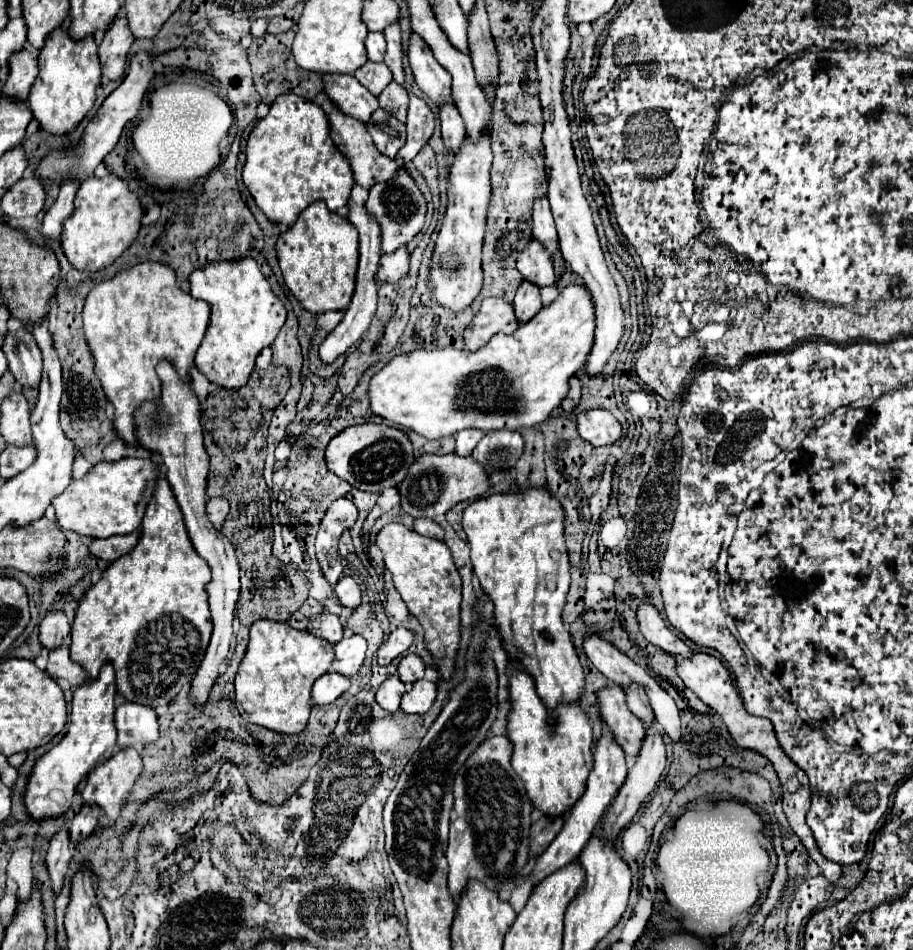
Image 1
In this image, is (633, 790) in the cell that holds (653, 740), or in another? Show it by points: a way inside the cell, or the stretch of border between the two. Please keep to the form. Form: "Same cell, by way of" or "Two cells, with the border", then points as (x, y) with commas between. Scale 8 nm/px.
Same cell, by way of (643, 764)

